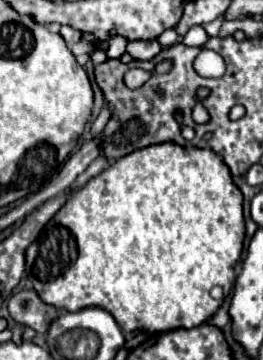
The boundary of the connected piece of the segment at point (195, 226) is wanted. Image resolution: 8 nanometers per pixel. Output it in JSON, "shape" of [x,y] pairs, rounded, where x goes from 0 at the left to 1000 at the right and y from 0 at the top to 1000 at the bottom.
{"shape":[[[654,394],[586,400],[540,417],[510,417],[464,439],[441,439],[418,450],[403,472],[388,472],[373,489],[342,494],[297,533],[281,533],[251,567],[228,578],[228,589],[205,594],[205,606],[167,628],[152,656],[99,689],[99,767],[122,783],[144,822],[213,856],[289,867],[327,850],[373,850],[411,861],[449,906],[479,922],[502,917],[555,917],[555,922],[631,922],[654,911],[745,911],[768,894],[783,894],[814,867],[837,856],[844,833],[814,833],[798,822],[798,806],[814,794],[844,794],[852,817],[875,811],[875,783],[890,789],[897,756],[890,739],[920,711],[928,694],[928,656],[935,656],[935,617],[920,589],[920,533],[890,511],[867,461],[844,450],[844,439],[798,417],[798,411],[738,411],[738,406],[677,406]]]}

